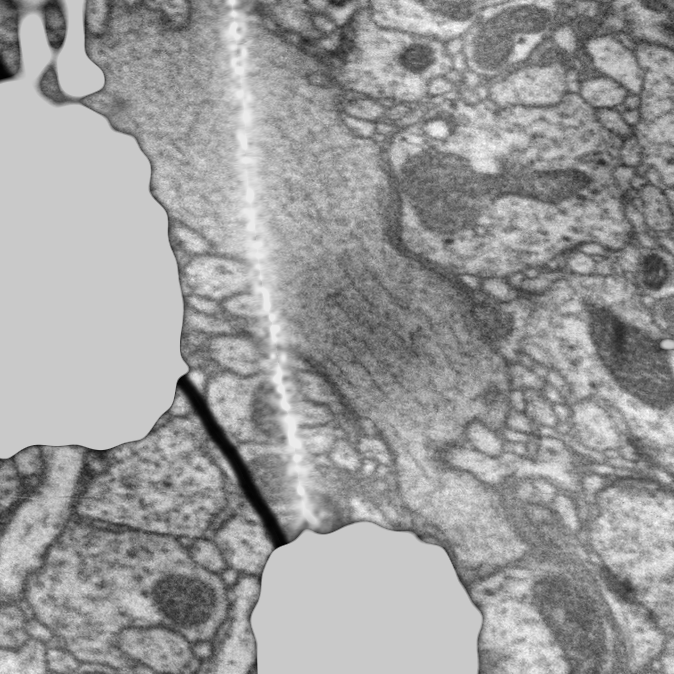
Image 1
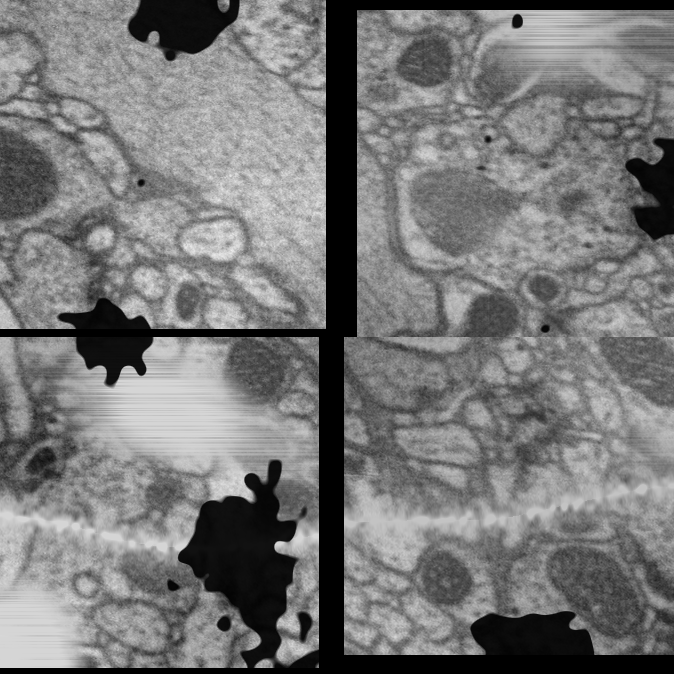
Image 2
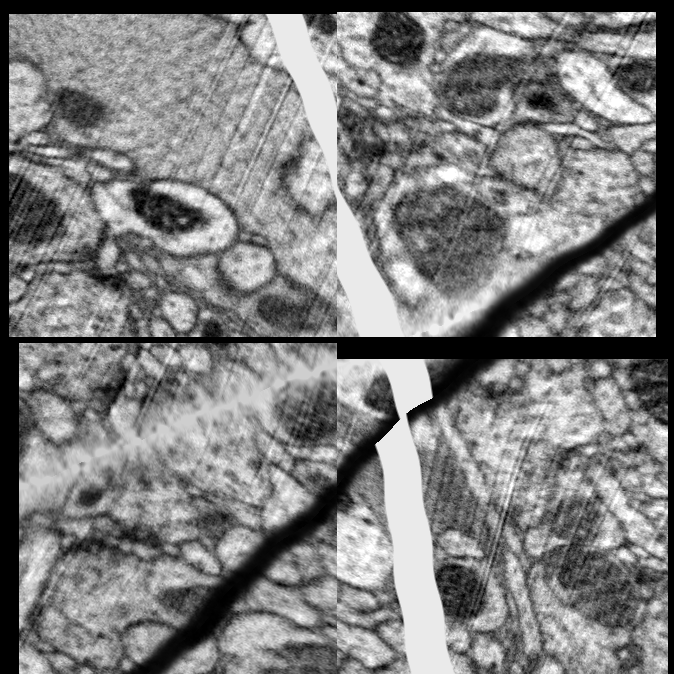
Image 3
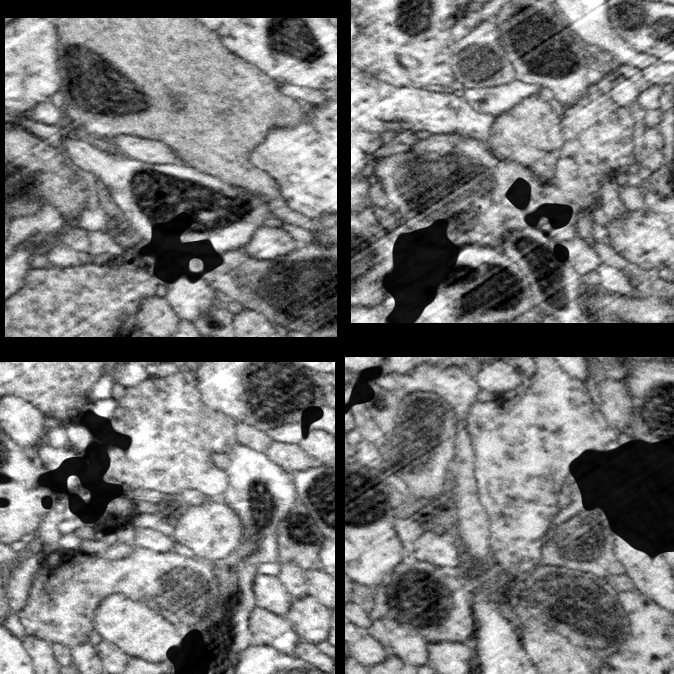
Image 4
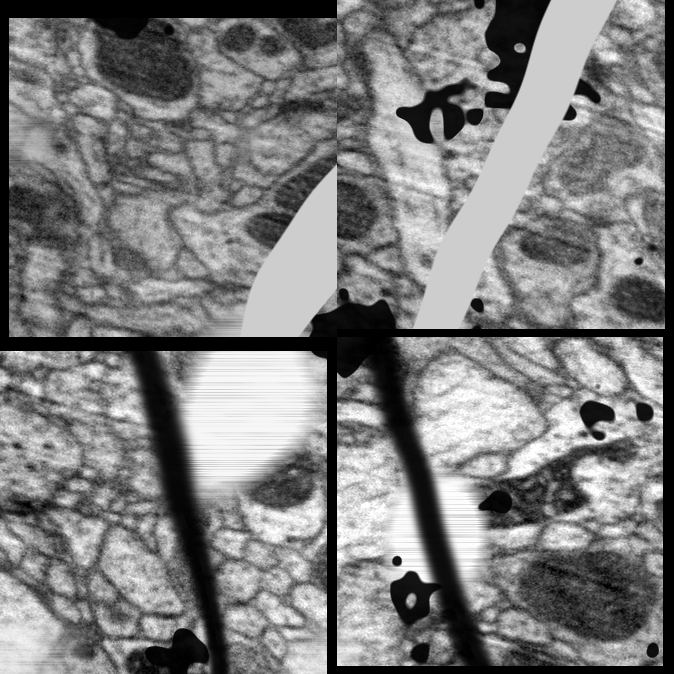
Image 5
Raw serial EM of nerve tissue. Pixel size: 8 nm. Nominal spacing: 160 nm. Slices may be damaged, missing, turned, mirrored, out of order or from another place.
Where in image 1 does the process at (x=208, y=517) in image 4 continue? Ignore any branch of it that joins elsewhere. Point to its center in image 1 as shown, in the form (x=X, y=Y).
(x=247, y=548)

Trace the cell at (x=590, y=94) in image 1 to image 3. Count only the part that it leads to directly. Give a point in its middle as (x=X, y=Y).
(x=628, y=138)

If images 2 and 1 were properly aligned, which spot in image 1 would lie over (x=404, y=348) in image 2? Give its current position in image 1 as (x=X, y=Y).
(x=396, y=362)

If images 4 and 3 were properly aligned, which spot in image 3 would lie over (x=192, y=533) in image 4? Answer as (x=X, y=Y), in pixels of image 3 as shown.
(x=226, y=540)

